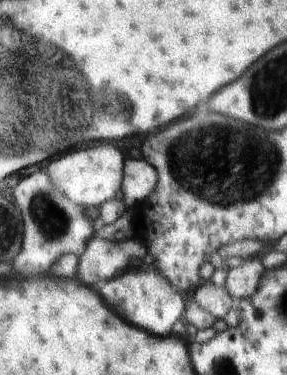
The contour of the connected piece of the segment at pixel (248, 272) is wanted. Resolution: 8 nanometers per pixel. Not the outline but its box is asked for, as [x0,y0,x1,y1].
[226,258,266,302]

